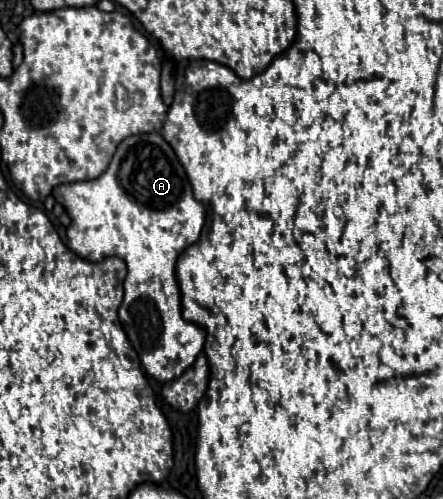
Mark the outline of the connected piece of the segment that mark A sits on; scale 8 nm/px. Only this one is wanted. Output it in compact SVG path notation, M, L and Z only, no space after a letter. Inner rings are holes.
M140 133L130 135L118 143L116 153L106 167L106 171L88 181L62 183L52 191L54 199L70 215L70 227L66 231L69 249L92 262L104 260L116 255L122 257L128 265L128 275L124 281L124 301L118 309L120 323L132 343L134 351L140 357L142 369L156 381L172 381L180 377L198 357L204 347L204 329L182 319L180 313L180 291L174 275L178 255L192 243L198 241L204 227L206 209L200 201L194 199L186 171L182 169L172 147L164 141L160 133Z

